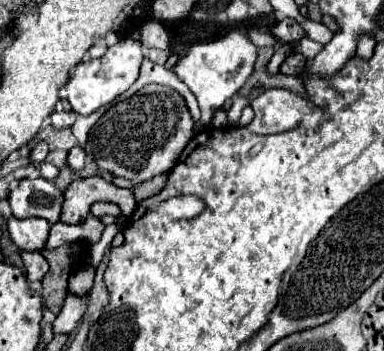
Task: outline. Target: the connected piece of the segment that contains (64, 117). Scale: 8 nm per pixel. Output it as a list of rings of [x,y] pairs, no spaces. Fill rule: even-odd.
[[[61,111],[61,113],[53,113],[53,127],[55,129],[63,129],[63,127],[71,127],[77,119],[77,113],[73,111]]]

